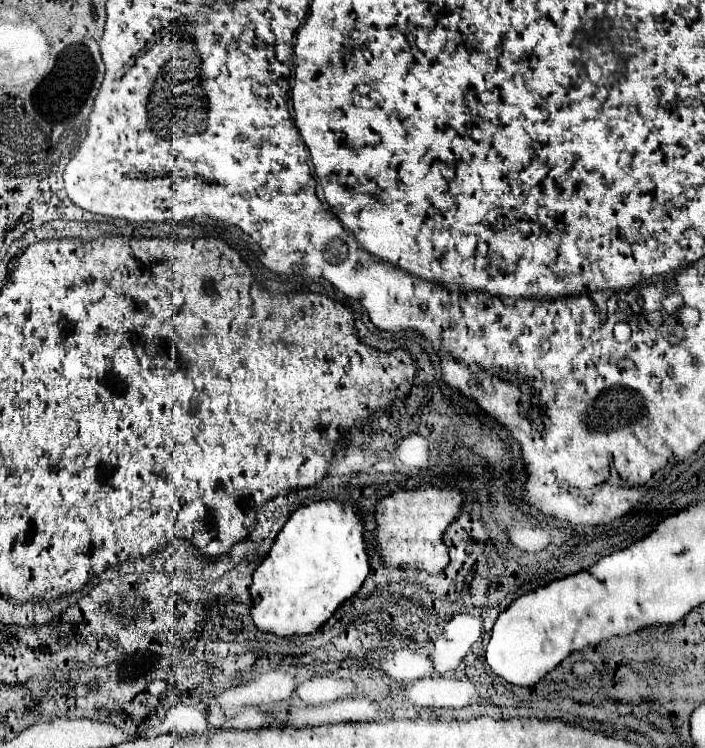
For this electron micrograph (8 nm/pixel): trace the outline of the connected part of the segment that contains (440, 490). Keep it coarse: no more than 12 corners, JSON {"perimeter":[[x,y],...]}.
{"perimeter":[[452,484],[400,490],[378,502],[386,566],[438,574],[444,530],[464,494]]}

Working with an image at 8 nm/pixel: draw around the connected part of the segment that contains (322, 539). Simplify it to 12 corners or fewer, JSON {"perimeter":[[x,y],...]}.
{"perimeter":[[298,508],[252,576],[252,620],[310,634],[370,572],[364,518]]}

